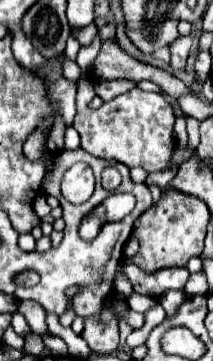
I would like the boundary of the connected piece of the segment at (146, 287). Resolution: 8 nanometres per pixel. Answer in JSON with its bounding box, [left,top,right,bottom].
[124,264,190,298]

